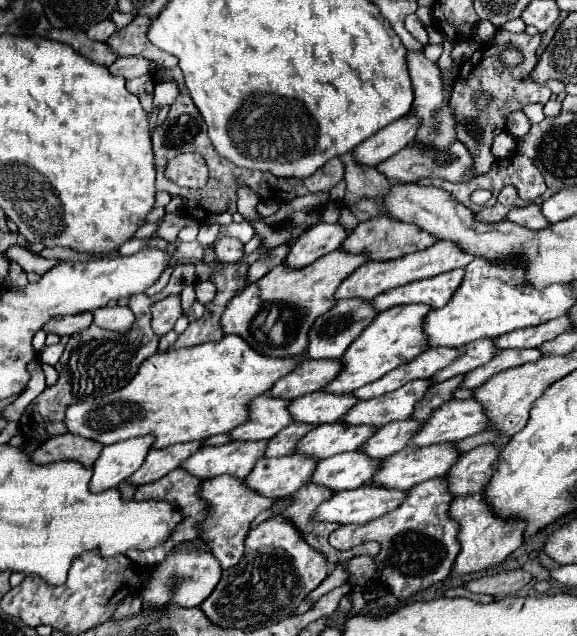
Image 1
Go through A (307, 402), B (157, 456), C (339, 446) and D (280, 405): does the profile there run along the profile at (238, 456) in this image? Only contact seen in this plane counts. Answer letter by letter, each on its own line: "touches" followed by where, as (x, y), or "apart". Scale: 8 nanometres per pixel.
A: apart
B: touches (190, 455)
C: apart
D: touches (250, 440)

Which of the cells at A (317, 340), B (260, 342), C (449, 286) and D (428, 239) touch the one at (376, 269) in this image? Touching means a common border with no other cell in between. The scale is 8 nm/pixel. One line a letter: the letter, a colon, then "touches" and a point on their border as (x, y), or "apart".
A: touches (355, 297)
B: touches (346, 279)
C: touches (417, 280)
D: touches (405, 254)

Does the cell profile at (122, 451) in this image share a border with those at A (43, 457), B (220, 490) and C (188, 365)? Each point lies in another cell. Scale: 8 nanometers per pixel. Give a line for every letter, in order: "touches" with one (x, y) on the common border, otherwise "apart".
A: touches (98, 455)
B: apart
C: touches (133, 438)

